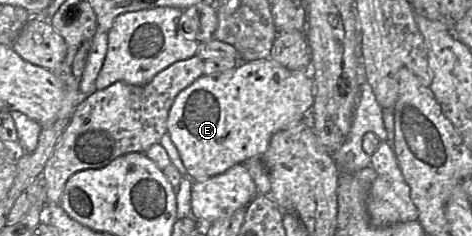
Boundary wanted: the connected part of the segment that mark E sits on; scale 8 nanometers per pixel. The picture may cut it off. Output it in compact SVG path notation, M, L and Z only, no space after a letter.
M270 57L239 62L233 69L203 75L182 90L175 98L168 114L167 134L176 146L188 175L193 181L204 181L226 172L246 160L262 156L271 137L304 120L314 103L312 66L308 72L289 70Z

